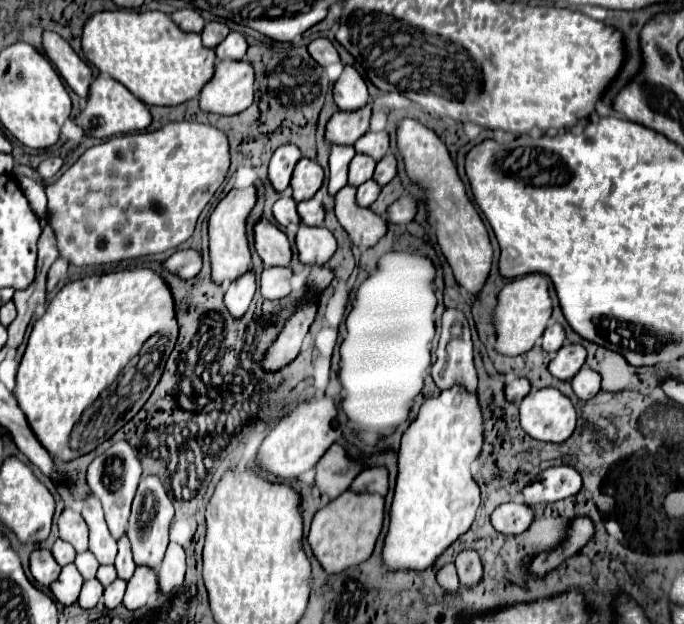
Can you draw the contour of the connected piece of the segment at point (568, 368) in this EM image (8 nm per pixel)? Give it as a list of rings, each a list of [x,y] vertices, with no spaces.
[[[580,343],[564,345],[550,361],[550,373],[558,379],[572,379],[586,361],[586,349]]]

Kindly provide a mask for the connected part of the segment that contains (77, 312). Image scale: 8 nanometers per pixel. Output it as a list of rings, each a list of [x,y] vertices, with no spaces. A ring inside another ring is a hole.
[[[136,267],[136,269],[124,269],[124,271],[112,271],[112,273],[104,273],[104,275],[94,275],[94,277],[84,277],[78,281],[70,281],[66,283],[56,299],[48,305],[46,313],[34,323],[28,345],[26,345],[26,353],[24,359],[18,367],[18,377],[16,377],[16,399],[18,405],[22,407],[22,411],[28,417],[28,423],[32,427],[32,431],[36,433],[38,441],[56,457],[60,457],[62,461],[70,461],[76,459],[80,455],[90,453],[92,449],[96,449],[100,443],[108,441],[122,425],[126,425],[148,401],[148,397],[152,395],[154,387],[158,385],[164,365],[168,361],[168,355],[172,353],[174,345],[176,345],[176,337],[178,337],[178,323],[176,323],[176,311],[174,311],[174,303],[172,303],[172,291],[168,287],[168,283],[152,269],[148,267]]]

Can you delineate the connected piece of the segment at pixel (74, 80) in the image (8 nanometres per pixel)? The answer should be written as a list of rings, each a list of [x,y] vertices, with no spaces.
[[[44,33],[44,49],[48,59],[54,63],[62,79],[72,87],[82,99],[88,97],[88,87],[92,83],[92,69],[86,61],[82,61],[76,51],[70,47],[66,39],[58,33]]]

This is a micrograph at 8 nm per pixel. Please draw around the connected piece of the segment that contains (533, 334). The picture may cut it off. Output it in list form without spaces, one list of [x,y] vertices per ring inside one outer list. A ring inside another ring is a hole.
[[[530,273],[506,283],[498,295],[498,307],[494,315],[494,325],[498,333],[496,351],[502,355],[522,355],[530,351],[534,343],[542,337],[550,315],[552,315],[552,299],[546,275]]]

